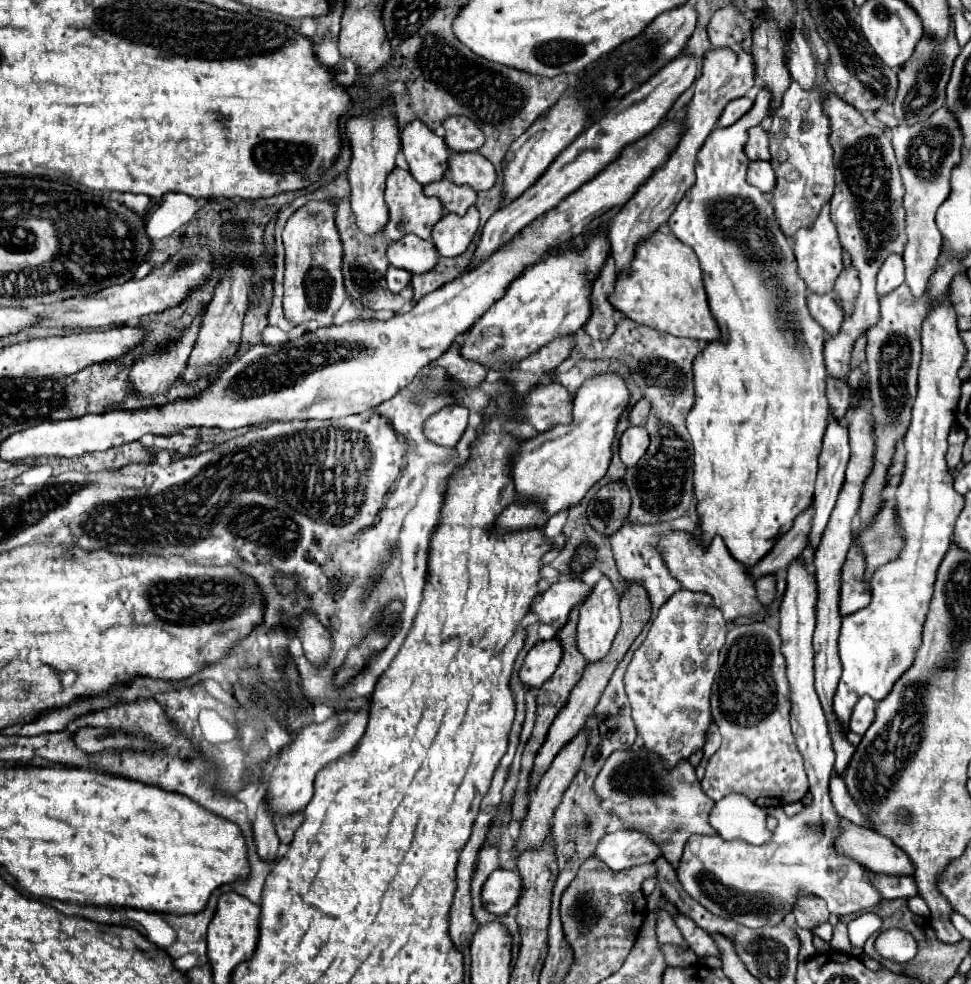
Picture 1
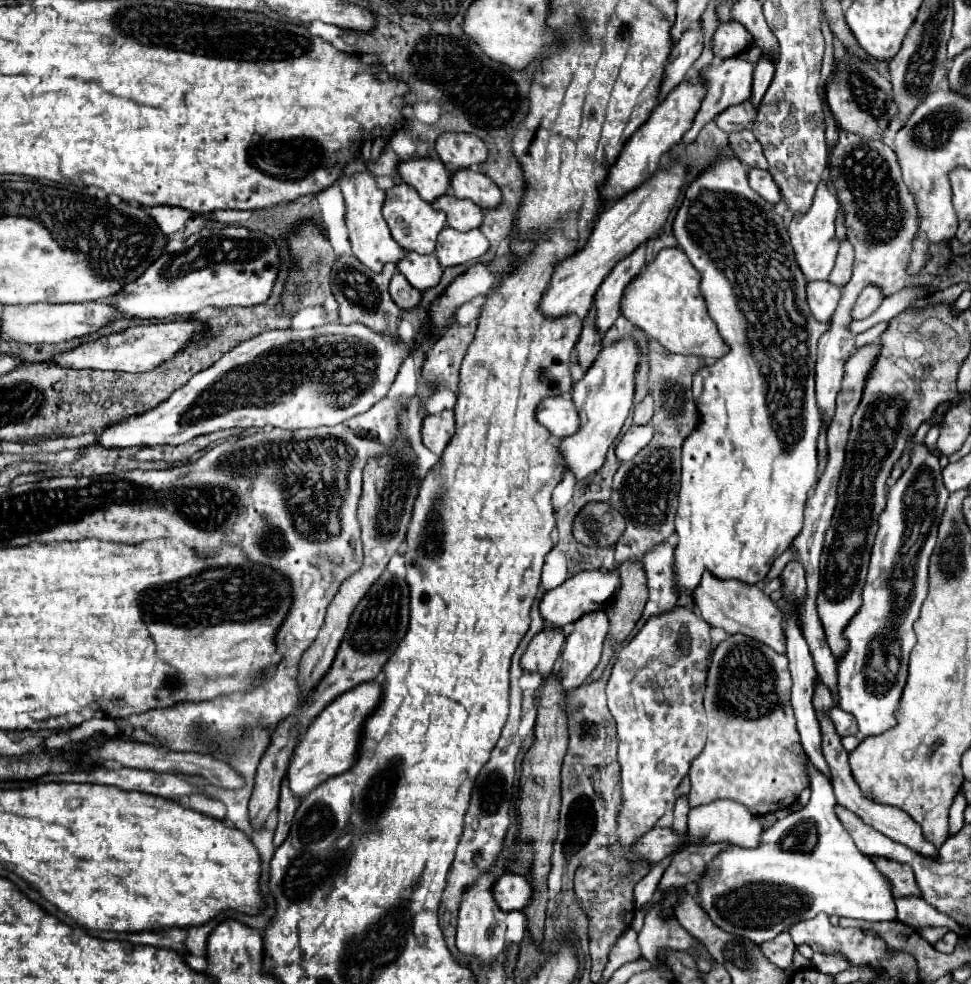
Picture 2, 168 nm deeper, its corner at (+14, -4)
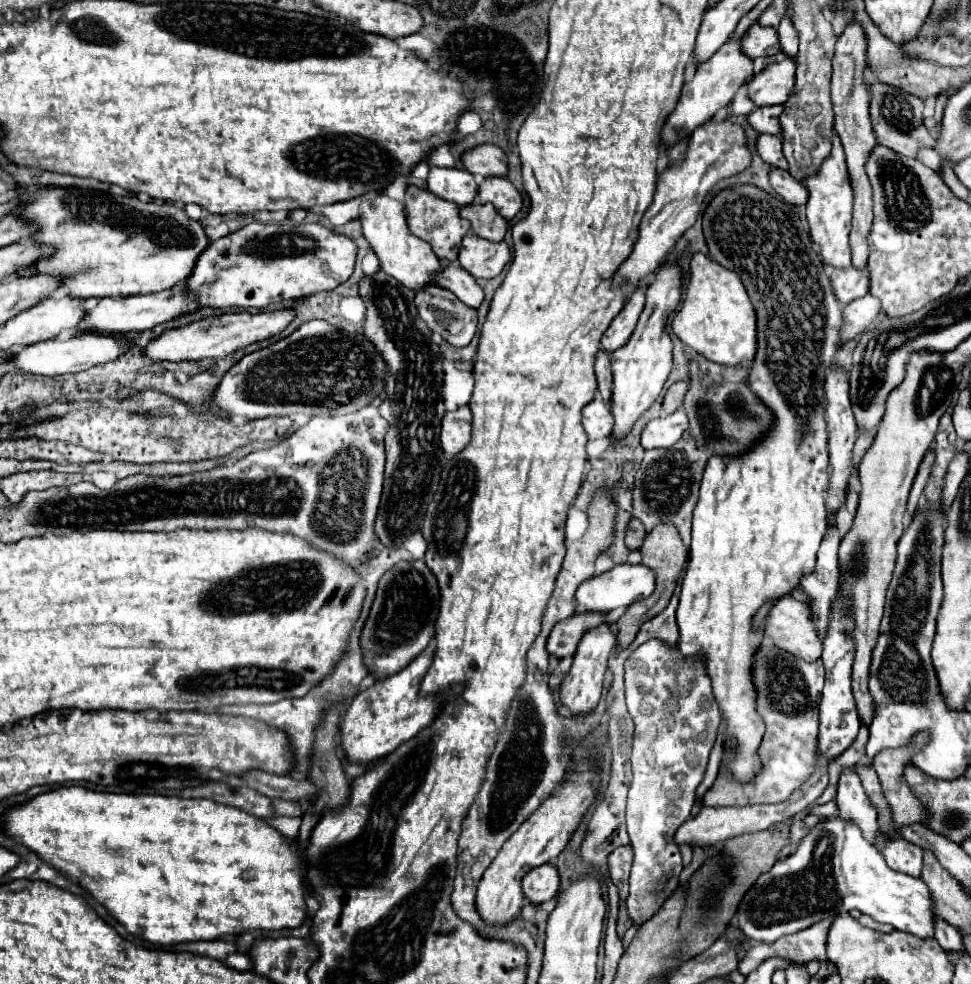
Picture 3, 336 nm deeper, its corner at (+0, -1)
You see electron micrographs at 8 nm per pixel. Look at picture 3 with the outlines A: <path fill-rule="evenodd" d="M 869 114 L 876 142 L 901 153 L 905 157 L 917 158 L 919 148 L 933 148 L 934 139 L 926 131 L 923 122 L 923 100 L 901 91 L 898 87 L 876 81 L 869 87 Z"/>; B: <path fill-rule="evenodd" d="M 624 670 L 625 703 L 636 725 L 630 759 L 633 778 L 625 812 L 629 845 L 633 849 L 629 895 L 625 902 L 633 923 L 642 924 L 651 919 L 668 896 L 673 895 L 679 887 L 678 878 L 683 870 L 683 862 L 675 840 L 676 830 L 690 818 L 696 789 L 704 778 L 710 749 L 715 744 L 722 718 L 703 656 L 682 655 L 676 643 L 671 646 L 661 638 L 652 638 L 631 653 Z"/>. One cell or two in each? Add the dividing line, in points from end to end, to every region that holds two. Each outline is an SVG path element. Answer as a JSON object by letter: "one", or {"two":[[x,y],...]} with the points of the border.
{"A":"one","B":"one"}

